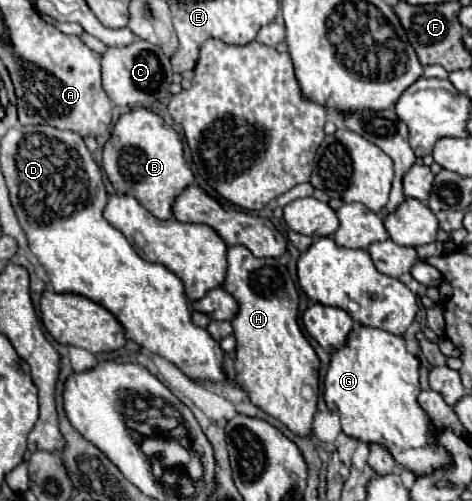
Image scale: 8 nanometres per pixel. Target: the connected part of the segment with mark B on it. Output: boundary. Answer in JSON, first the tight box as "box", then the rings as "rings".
{"box":[102,108,194,220],"rings":[[[134,108],[118,118],[118,122],[114,124],[112,134],[102,150],[102,168],[108,176],[108,180],[112,182],[112,186],[116,188],[116,192],[134,196],[150,214],[154,214],[160,220],[172,218],[170,208],[172,208],[174,198],[186,186],[190,186],[194,182],[194,174],[184,158],[184,146],[182,146],[180,134],[172,126],[168,126],[156,112],[152,112],[148,108]]]}

